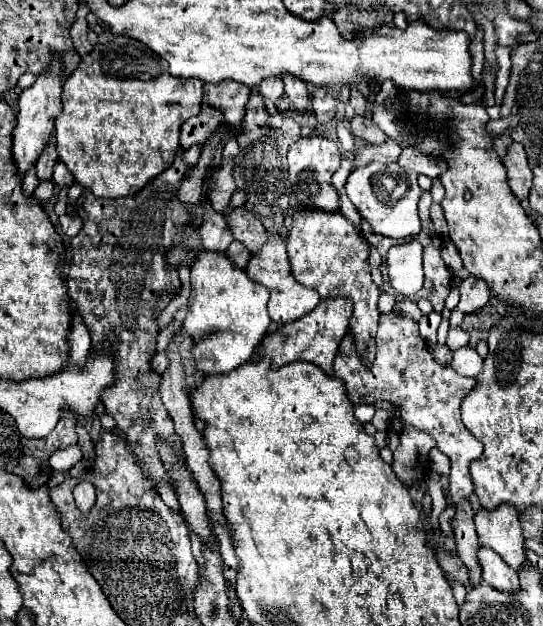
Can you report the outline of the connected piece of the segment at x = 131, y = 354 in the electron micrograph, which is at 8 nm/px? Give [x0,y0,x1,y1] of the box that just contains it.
[66,102,222,484]

